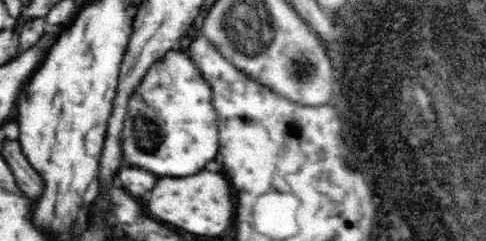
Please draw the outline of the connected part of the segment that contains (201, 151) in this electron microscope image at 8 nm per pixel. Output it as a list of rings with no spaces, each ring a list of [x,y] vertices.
[[[170,50],[148,69],[128,101],[127,116],[122,129],[124,164],[140,166],[142,170],[148,170],[156,176],[172,178],[182,178],[184,174],[196,174],[196,170],[204,170],[206,164],[218,154],[218,118],[216,109],[212,110],[212,106],[212,89],[208,88],[208,81],[204,82],[196,65],[182,50]]]

